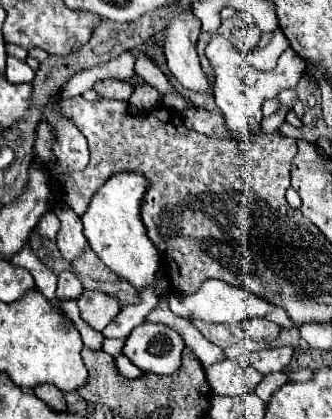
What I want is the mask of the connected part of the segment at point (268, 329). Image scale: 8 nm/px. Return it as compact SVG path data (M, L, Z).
M248 318L242 322L242 326L252 340L264 340L268 336L280 334L280 326L272 324L270 320L264 320L264 318Z

